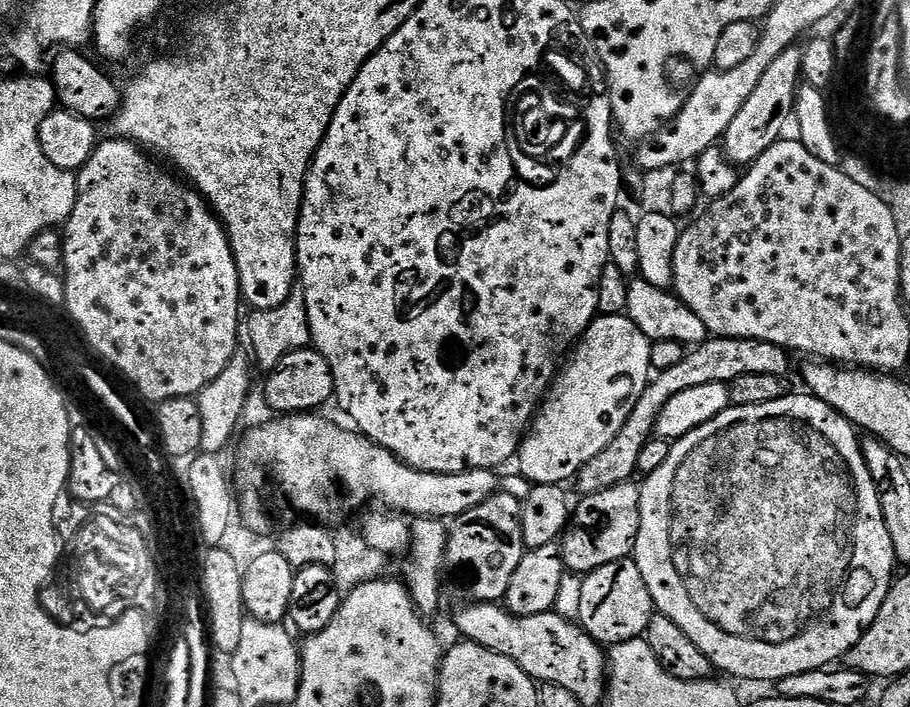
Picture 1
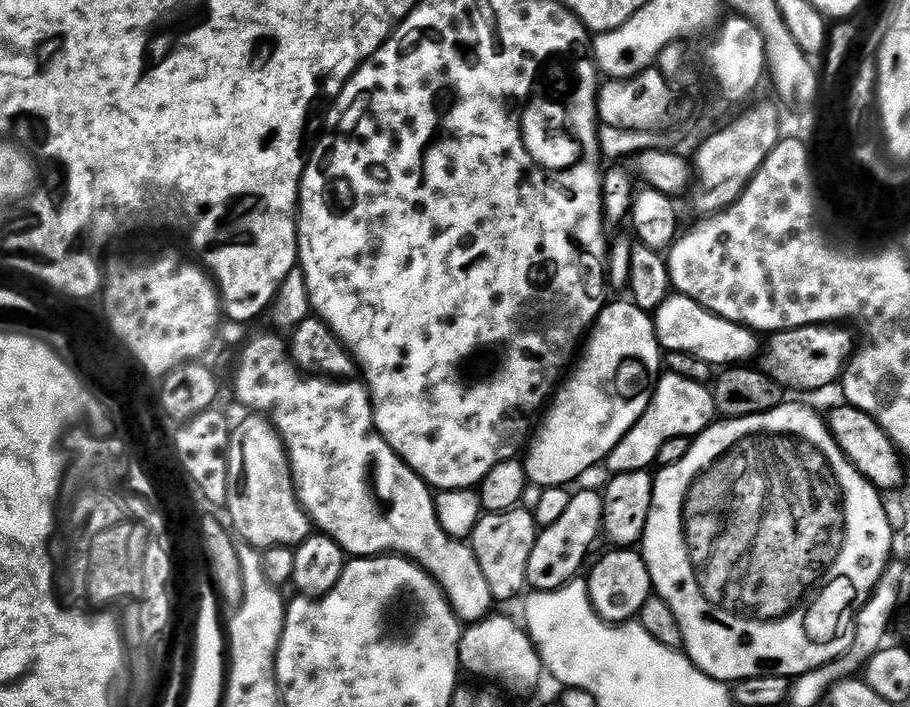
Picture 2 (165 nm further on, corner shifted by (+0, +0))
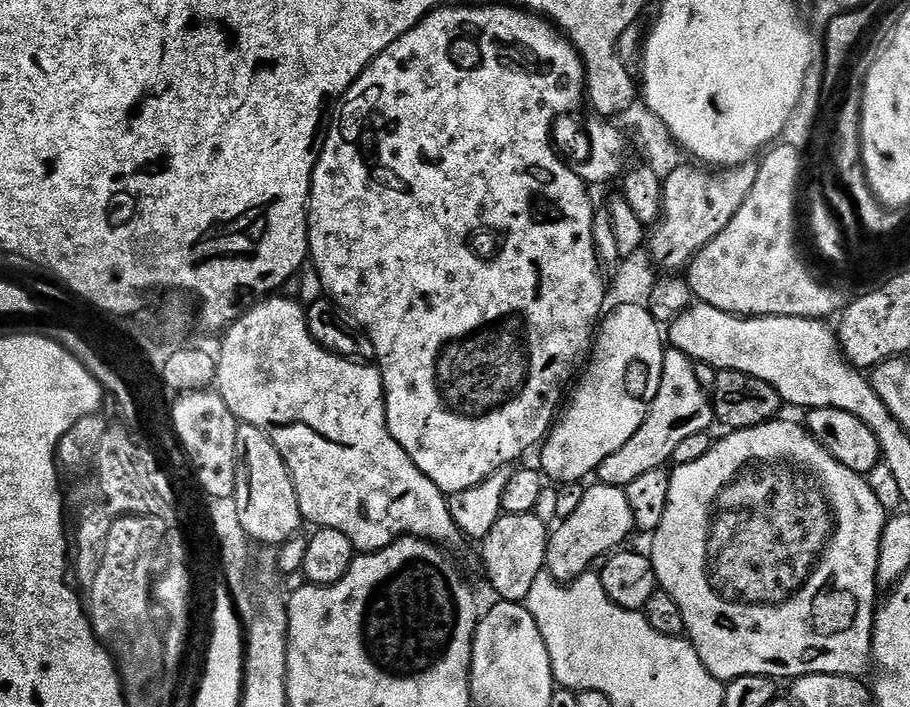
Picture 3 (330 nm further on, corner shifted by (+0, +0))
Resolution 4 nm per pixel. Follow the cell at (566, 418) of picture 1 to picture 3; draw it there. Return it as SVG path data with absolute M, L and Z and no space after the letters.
M620 305L599 321L592 351L575 385L576 393L539 449L540 468L549 481L583 481L584 476L590 476L610 454L630 442L658 394L665 351L661 325L647 307Z

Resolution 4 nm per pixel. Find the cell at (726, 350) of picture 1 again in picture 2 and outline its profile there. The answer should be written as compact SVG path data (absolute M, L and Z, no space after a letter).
M811 324L785 332L773 332L767 337L768 345L765 348L763 345L759 353L758 367L786 390L820 392L843 377L844 366L854 351L853 335L851 338L847 331L849 329L844 326Z

